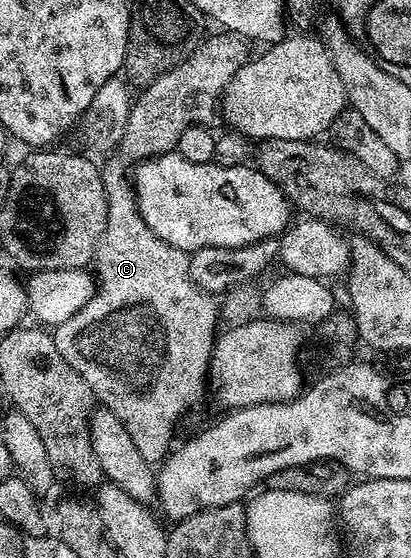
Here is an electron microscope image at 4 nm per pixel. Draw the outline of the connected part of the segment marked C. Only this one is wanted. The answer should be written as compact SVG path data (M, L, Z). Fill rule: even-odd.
M225 30L217 34L219 36L207 35L186 63L171 68L143 87L143 92L139 96L137 93L131 103L128 126L114 154L118 156L111 155L106 168L104 164L101 169L108 198L108 222L96 253L98 272L94 293L88 302L84 302L84 306L80 306L80 310L76 310L76 314L72 314L72 318L68 318L68 322L57 325L52 332L56 350L64 354L64 362L68 362L68 366L72 366L72 370L76 370L76 374L88 382L95 397L114 412L116 418L122 420L124 430L128 430L132 442L136 442L136 450L140 450L142 457L151 462L166 459L182 412L188 411L202 395L207 395L212 345L219 331L220 304L214 301L217 299L211 293L202 291L190 277L188 253L164 242L144 222L138 213L138 199L134 196L128 169L143 160L153 160L155 156L175 151L180 134L184 134L188 126L213 125L214 115L219 115L220 101L228 82L232 82L248 59L248 44L241 36Z

